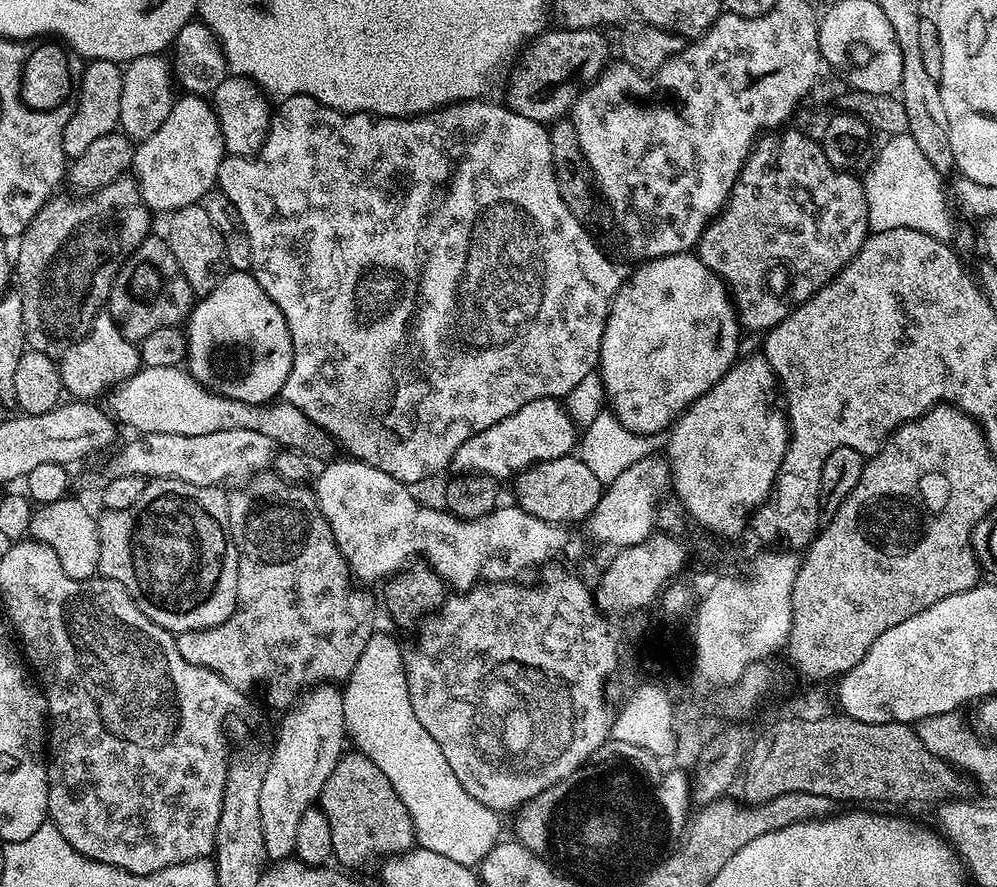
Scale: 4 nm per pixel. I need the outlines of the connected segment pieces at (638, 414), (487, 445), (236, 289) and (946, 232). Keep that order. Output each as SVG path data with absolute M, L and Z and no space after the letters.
M679 252L673 256L660 256L656 260L643 261L639 266L641 268L629 280L627 277L621 283L620 288L616 291L615 298L612 299L612 305L608 311L606 326L602 334L598 373L604 383L606 400L610 405L610 411L620 420L622 426L636 432L639 436L651 437L653 434L657 434L656 432L662 431L661 433L663 433L681 412L686 411L702 394L710 391L732 369L733 364L738 359L736 351L740 348L742 325L727 284L720 279L718 274L714 274L714 270L710 270L710 266L706 266L700 261L699 255L692 252Z
M538 398L502 418L502 422L494 422L494 426L474 434L474 438L466 438L458 446L450 468L456 474L476 472L497 482L511 481L538 462L573 455L577 444L578 427L567 407L556 398Z
M251 271L233 272L193 303L186 321L188 358L186 370L193 378L219 396L261 406L283 393L294 362L294 346L286 318L258 286Z
M910 135L893 136L886 143L873 160L867 174L863 175L866 190L869 229L875 232L894 230L895 228L909 228L922 230L922 234L930 234L934 238L948 242L953 239L954 227L948 221L948 196L944 193L945 177L922 154L918 142Z

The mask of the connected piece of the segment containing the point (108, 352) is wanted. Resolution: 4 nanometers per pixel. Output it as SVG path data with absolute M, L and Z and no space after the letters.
M101 310L96 315L90 330L82 339L60 353L58 363L64 392L80 402L93 401L96 398L94 396L103 397L116 385L129 380L142 367L139 347L124 337L114 318L106 310Z

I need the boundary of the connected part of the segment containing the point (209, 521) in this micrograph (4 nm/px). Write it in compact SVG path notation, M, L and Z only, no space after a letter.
M149 479L132 509L105 511L103 515L98 520L99 575L118 582L150 622L179 634L213 628L234 614L238 598L238 553L228 529L228 492L223 487Z

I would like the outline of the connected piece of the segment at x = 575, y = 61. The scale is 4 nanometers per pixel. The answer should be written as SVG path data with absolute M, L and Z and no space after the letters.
M557 27L557 32L545 31L535 42L529 43L521 51L510 75L507 77L508 100L507 107L513 108L522 118L530 118L534 122L548 126L553 120L567 117L576 105L576 99L581 92L593 84L604 73L610 63L608 57L608 40L599 28L566 28Z

